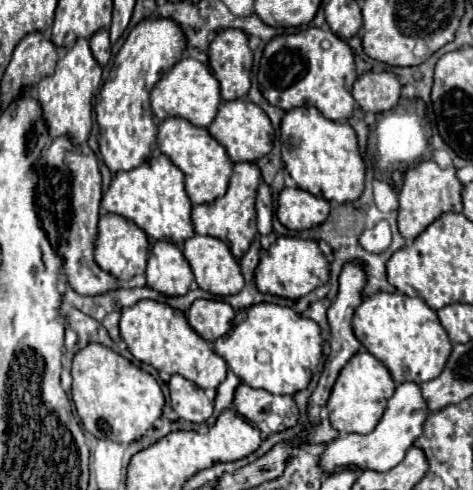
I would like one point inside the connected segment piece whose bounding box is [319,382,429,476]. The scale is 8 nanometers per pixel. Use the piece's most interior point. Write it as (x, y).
(401, 425)

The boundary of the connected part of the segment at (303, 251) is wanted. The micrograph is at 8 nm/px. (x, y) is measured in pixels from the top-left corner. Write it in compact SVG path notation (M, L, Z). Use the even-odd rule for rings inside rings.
M279 236L277 242L265 254L261 254L261 262L255 268L255 284L259 292L289 300L299 300L307 296L315 288L325 286L327 280L329 280L329 262L325 260L317 242L313 240Z

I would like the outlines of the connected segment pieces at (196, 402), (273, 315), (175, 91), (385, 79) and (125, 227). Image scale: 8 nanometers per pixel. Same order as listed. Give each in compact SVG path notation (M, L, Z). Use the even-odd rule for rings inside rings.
M175 374L169 380L169 394L171 394L173 410L183 420L199 424L199 422L207 422L211 418L213 402L207 400L205 392L197 384Z
M255 304L249 306L245 310L239 310L235 314L235 328L231 332L227 332L225 336L221 336L219 340L215 340L215 354L219 354L229 370L235 372L235 376L251 386L251 388L263 388L271 394L289 394L293 396L299 390L305 390L313 378L313 372L319 366L321 360L321 350L323 350L323 338L321 338L321 330L319 326L309 320L309 318L301 318L299 314L295 314L291 308L287 306L277 306L277 304Z
M183 58L155 84L149 102L151 102L151 114L159 122L171 116L183 116L185 120L191 120L191 124L205 128L215 118L217 108L221 104L219 82L215 80L215 76L205 64L193 58Z
M367 72L353 84L353 98L363 112L387 112L399 102L401 82L389 72Z
M105 214L99 220L99 234L95 240L95 262L101 270L115 276L119 282L129 282L137 274L145 274L145 264L149 256L149 240L143 230L139 230L133 222L117 216Z

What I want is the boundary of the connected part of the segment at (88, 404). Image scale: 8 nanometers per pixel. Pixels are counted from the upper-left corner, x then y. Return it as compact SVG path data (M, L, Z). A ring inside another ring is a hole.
M89 344L75 354L71 376L71 398L81 424L99 440L115 440L127 446L145 436L153 422L163 414L165 396L157 380L101 344Z

